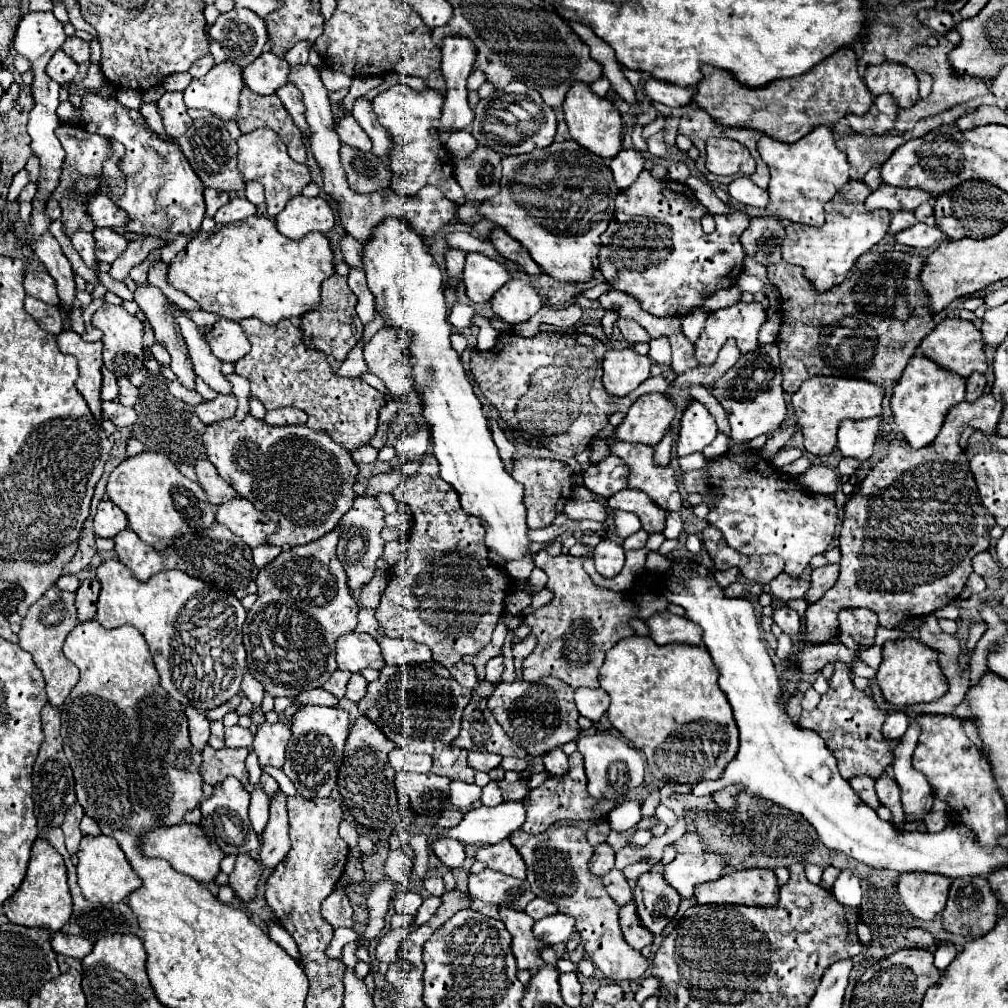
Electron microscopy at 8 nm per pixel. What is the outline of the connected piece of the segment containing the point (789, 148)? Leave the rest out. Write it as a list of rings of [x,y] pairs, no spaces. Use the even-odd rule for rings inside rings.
[[[817,127],[797,143],[779,143],[767,135],[757,141],[757,149],[769,167],[769,203],[765,211],[773,217],[819,227],[825,221],[825,203],[831,201],[839,187],[849,181],[849,161],[835,147],[835,137],[829,127]]]

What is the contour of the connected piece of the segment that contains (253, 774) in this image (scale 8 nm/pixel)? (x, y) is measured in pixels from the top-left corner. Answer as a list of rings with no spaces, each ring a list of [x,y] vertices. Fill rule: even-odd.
[[[249,753],[245,765],[247,765],[247,771],[249,771],[249,781],[251,781],[251,783],[257,783],[259,777],[261,777],[261,773],[263,773],[263,771],[261,771],[261,765],[257,763],[257,755],[255,755],[255,753]]]

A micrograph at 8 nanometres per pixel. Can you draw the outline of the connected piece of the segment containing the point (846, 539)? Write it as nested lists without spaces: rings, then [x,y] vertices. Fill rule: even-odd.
[[[981,395],[981,399],[961,405],[955,405],[947,417],[941,433],[935,437],[931,445],[925,449],[911,449],[907,441],[891,441],[889,455],[881,459],[867,477],[859,483],[857,491],[845,503],[845,521],[841,525],[839,549],[841,549],[841,575],[839,581],[813,605],[805,611],[805,635],[801,635],[801,643],[819,645],[835,641],[839,635],[837,615],[841,609],[849,607],[869,607],[883,609],[885,627],[893,629],[899,621],[929,615],[947,603],[953,603],[959,597],[961,589],[967,583],[971,569],[971,559],[987,551],[991,545],[989,529],[995,525],[991,513],[983,507],[975,479],[969,471],[967,457],[959,447],[959,437],[965,427],[973,427],[985,431],[987,435],[995,433],[997,421],[1001,417],[1003,403],[993,399],[993,395]]]

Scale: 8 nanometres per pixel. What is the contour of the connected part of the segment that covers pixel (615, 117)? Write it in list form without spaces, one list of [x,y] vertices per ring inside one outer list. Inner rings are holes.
[[[575,83],[565,101],[563,101],[563,113],[565,113],[565,121],[569,127],[569,135],[573,141],[577,141],[579,145],[583,145],[585,149],[589,149],[591,153],[603,157],[603,159],[613,159],[623,147],[621,147],[621,131],[623,131],[623,123],[621,123],[621,115],[615,109],[615,105],[611,101],[607,101],[605,97],[595,95],[589,85],[585,83]]]

